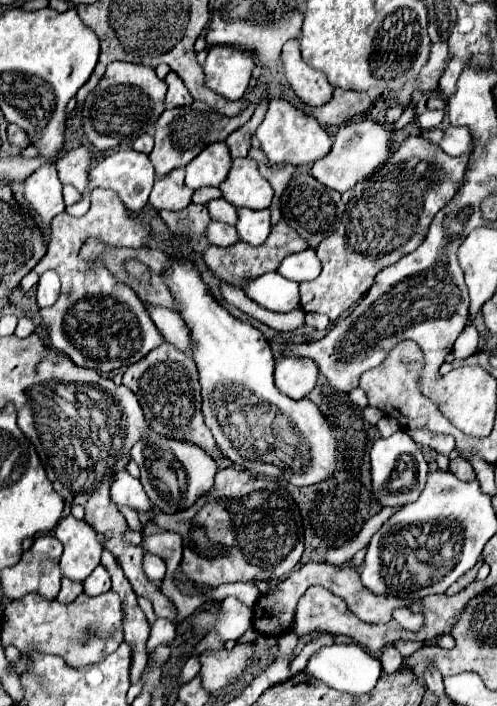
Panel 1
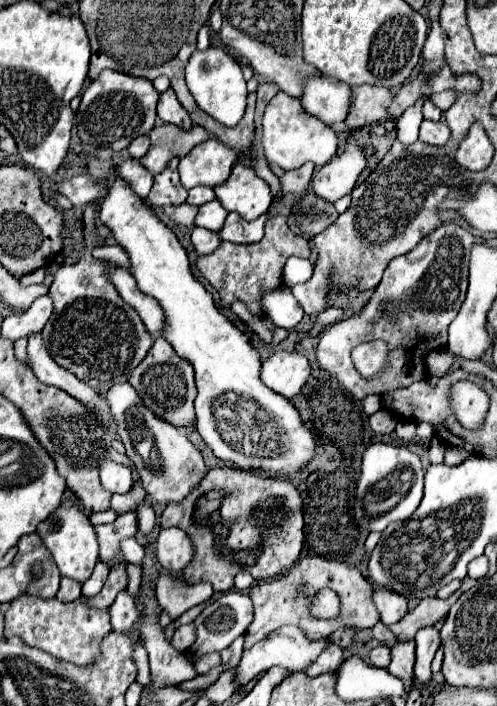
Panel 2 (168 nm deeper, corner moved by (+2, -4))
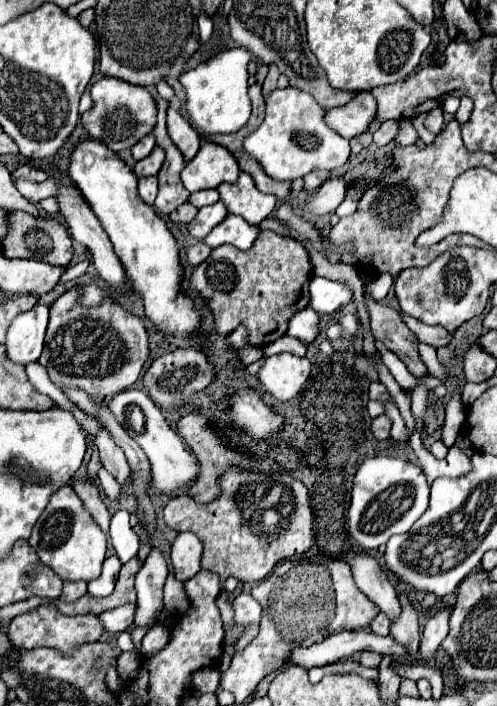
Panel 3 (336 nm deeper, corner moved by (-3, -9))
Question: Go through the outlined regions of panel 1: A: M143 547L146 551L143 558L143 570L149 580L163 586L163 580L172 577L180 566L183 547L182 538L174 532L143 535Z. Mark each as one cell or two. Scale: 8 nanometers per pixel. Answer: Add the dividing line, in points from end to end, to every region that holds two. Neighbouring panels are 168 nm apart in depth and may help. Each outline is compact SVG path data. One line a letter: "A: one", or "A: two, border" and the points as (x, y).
A: two, border (146, 553), (158, 555), (164, 561), (169, 576)

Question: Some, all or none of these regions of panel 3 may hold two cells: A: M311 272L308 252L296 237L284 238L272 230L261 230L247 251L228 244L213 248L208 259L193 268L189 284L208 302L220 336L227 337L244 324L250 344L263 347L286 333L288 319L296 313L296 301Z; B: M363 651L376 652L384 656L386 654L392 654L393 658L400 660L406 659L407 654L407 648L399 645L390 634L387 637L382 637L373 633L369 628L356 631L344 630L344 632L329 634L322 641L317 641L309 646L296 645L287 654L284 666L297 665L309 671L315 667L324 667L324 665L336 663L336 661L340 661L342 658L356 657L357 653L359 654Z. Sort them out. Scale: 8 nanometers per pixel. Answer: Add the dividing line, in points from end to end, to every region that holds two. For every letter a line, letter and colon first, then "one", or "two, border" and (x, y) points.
A: one
B: one

